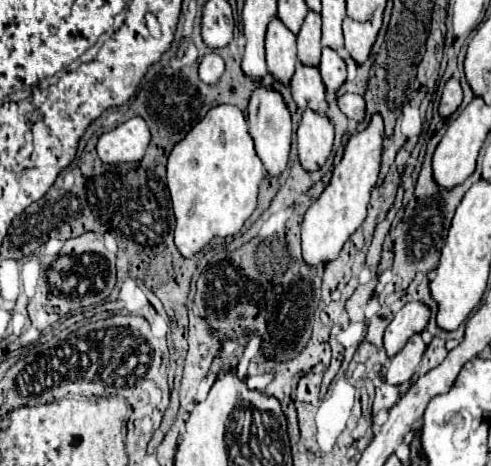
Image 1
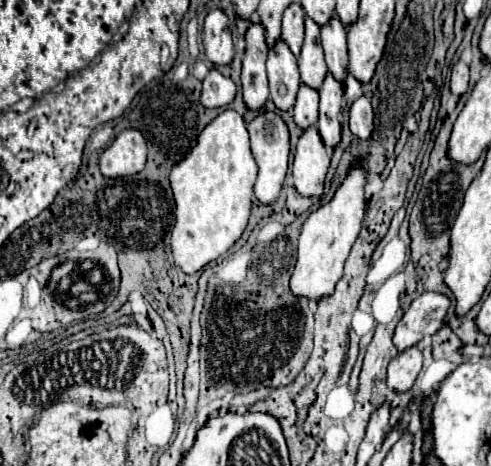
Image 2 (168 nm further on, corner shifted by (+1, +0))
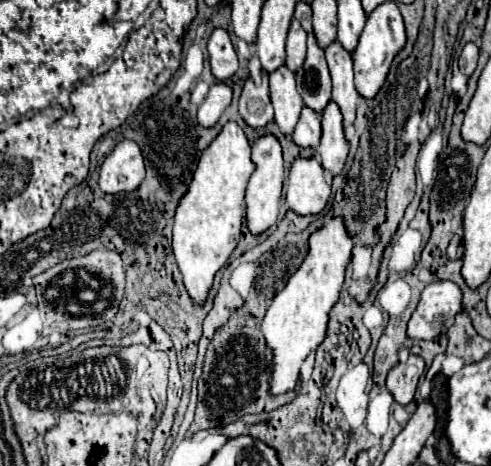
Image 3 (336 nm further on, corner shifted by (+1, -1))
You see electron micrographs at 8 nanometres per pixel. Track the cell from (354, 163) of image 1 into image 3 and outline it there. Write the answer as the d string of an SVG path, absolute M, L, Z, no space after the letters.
M334 216L328 224L312 232L308 244L310 248L304 262L290 276L286 288L274 296L274 302L262 320L264 338L274 352L272 358L274 368L272 368L272 382L270 382L272 394L288 392L298 384L302 362L324 340L328 312L338 302L344 284L344 272L350 262L352 246L354 246L342 216Z

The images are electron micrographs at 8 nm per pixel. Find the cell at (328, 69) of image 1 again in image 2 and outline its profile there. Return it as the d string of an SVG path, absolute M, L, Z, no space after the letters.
M328 73L320 87L320 121L318 133L328 149L340 145L340 113L342 113L342 85Z

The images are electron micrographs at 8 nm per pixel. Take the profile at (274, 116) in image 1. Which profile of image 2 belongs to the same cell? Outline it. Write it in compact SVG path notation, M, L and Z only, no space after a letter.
M264 111L250 123L250 143L252 143L252 155L260 169L258 179L254 183L254 197L262 205L272 205L280 197L280 189L284 185L284 177L286 177L286 169L288 169L288 151L290 151L288 127L276 113Z

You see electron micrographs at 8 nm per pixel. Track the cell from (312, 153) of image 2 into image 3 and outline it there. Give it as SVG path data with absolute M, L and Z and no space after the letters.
M318 156L296 158L290 168L286 202L296 214L318 214L330 198L330 186Z

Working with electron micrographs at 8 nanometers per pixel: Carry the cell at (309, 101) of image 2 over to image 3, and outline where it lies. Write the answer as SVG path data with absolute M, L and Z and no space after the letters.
M304 106L302 114L300 114L300 120L298 120L298 124L296 124L294 132L292 132L292 140L302 148L306 148L306 146L316 148L318 142L320 142L320 134L322 134L320 114L314 112L312 108Z

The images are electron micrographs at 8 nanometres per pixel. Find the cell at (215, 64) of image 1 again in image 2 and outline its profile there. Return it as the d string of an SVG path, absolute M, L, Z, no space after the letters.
M212 69L206 79L202 81L204 89L202 89L202 97L200 103L208 109L218 109L218 107L226 107L234 101L236 97L236 85L230 77L224 77L218 69Z

